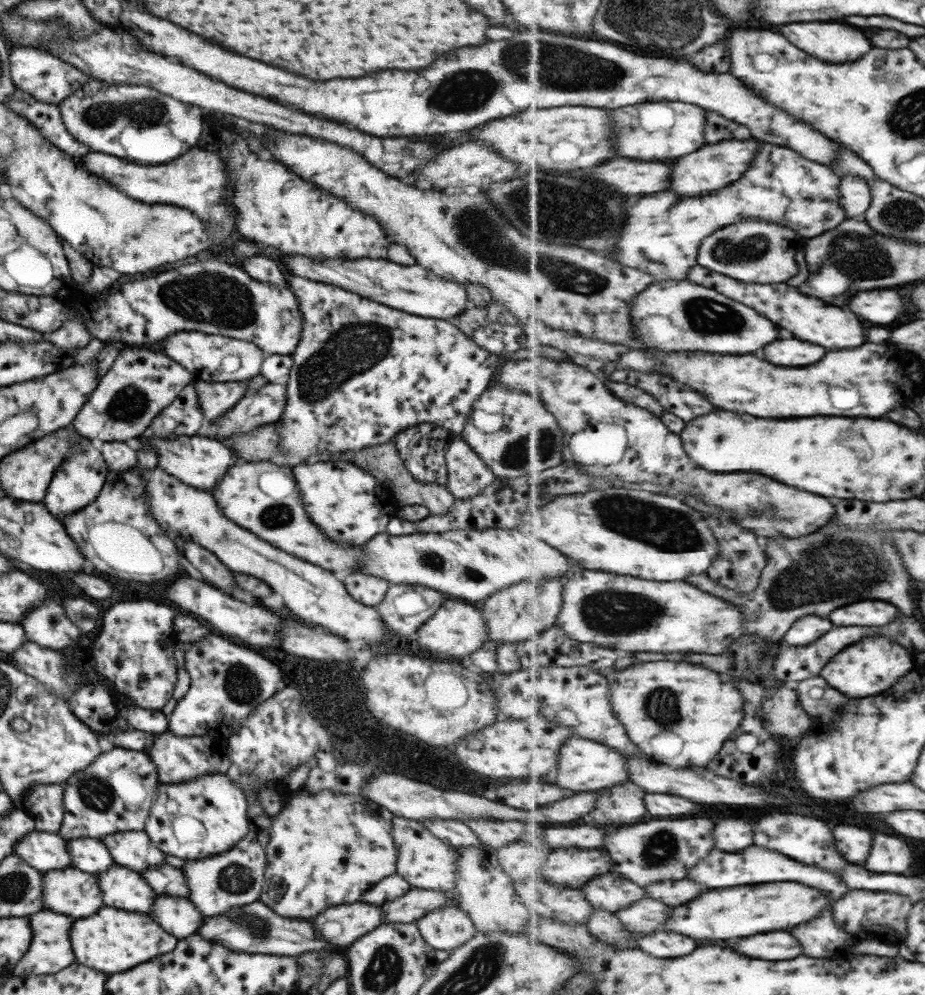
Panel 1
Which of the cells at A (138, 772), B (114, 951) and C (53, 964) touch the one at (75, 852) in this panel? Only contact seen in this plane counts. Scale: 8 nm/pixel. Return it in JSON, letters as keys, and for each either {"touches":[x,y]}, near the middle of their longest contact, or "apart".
{"A":{"touches":[82,837]},"B":"apart","C":"apart"}

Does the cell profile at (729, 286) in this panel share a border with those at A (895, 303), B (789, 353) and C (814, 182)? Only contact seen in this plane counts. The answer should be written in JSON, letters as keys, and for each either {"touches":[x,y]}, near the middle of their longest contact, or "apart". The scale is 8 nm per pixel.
{"A":{"touches":[858,315]},"B":{"touches":[811,342]},"C":{"touches":[690,270]}}

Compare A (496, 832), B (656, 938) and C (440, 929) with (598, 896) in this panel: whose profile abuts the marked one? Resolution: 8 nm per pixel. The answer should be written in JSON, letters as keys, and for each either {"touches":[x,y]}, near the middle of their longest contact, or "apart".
{"A":"apart","B":"apart","C":"apart"}

